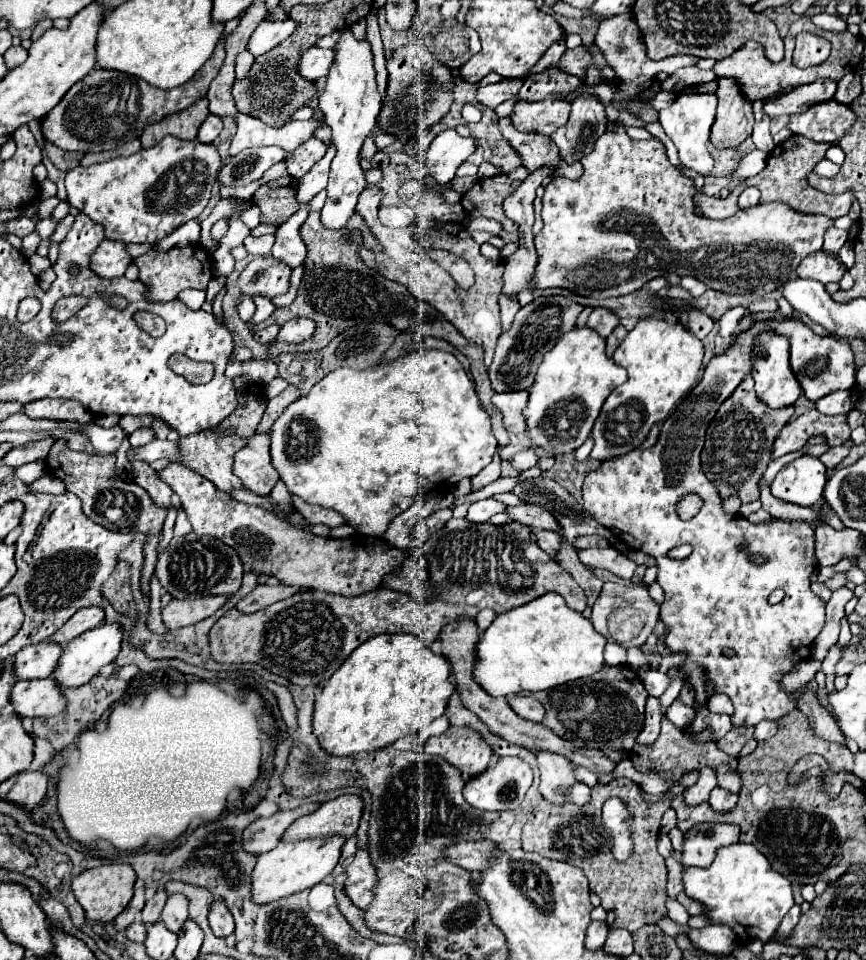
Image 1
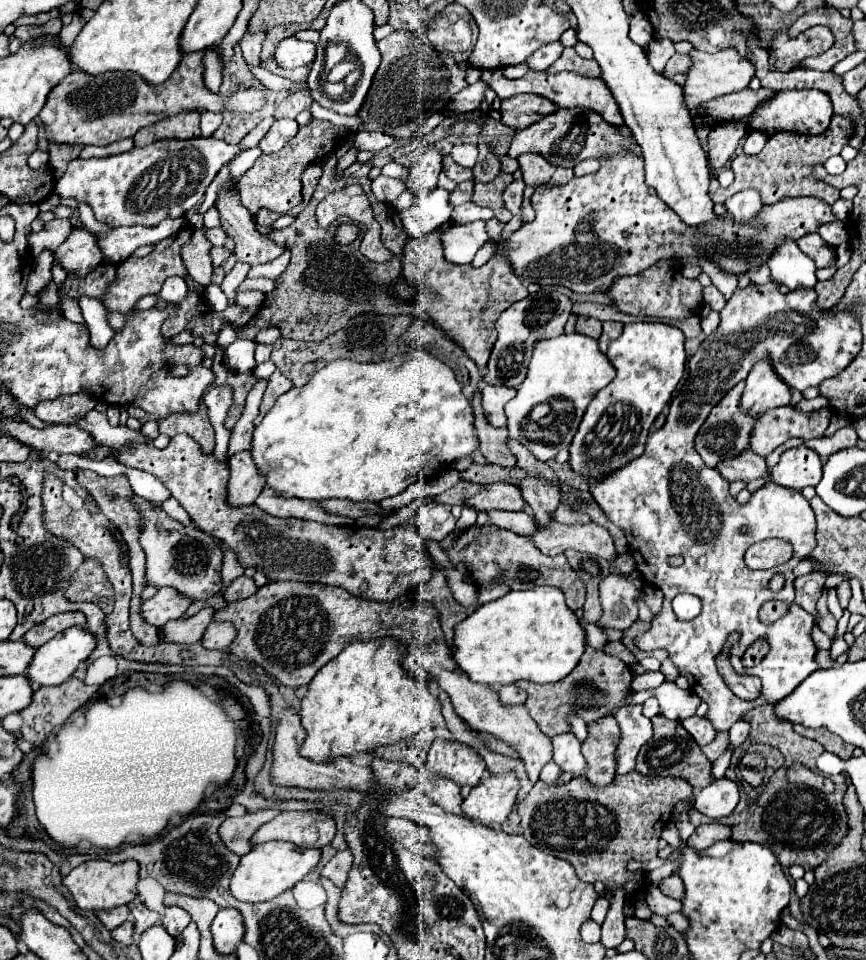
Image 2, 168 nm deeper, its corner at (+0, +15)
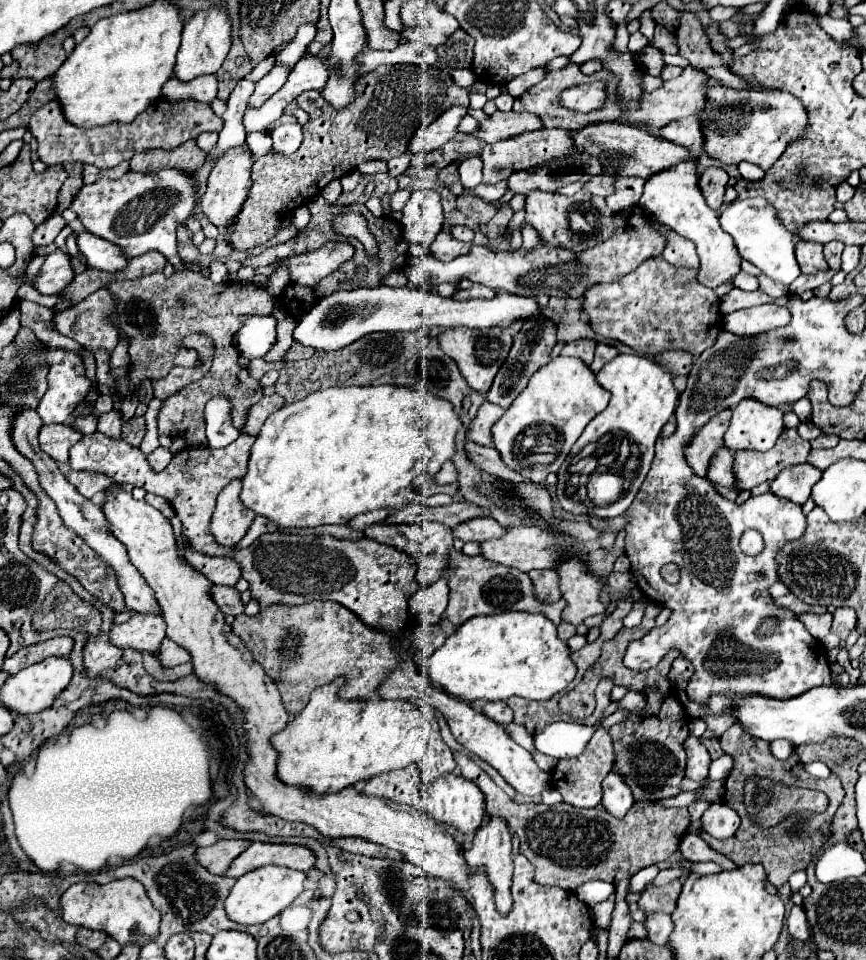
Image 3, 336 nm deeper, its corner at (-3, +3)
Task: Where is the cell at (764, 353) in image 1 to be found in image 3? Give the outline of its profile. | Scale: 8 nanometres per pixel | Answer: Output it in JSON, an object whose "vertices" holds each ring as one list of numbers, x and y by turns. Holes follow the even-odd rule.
{"vertices":[[743,400,733,410,729,430,723,436,729,450,765,452,775,446,783,432,783,412,755,400]]}

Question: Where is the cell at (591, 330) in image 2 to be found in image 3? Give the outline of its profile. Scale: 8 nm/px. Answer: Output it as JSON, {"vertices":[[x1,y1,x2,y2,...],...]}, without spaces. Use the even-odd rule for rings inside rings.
{"vertices":[[577,340,571,344,565,344,561,350,561,356,573,356,583,360,585,364,593,362,593,350,595,350,595,342,593,340]]}

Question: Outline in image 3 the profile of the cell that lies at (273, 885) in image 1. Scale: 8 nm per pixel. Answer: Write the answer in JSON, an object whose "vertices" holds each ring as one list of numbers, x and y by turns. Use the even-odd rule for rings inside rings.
{"vertices":[[269,866,269,868,259,868,255,872,247,872,245,876,237,878,235,886,231,888,225,900,225,914,229,920,245,926,267,922,273,916,281,914,305,890,303,882,305,882,305,874,289,868]]}

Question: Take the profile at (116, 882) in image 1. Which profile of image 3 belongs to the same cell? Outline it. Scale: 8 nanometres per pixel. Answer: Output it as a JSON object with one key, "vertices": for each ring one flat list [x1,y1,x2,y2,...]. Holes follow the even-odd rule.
{"vertices":[[115,880,105,886,99,884,73,884,61,896,61,918,71,926,105,932,109,938,125,944,145,944,149,938,159,936,161,914,151,904,145,888,137,880]]}

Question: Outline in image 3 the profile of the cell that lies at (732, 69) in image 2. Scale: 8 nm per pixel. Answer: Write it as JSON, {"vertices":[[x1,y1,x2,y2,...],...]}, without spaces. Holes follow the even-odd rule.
{"vertices":[[687,66,681,76,673,78,669,82,663,82,657,90,645,94,639,108,635,108,633,112,623,112,617,120,623,124,629,124,629,126,635,126,635,128,643,128,643,130,659,130,665,124,669,124,681,116,697,114,705,104,705,82,707,80,709,80,709,76,695,70,693,66]]}

